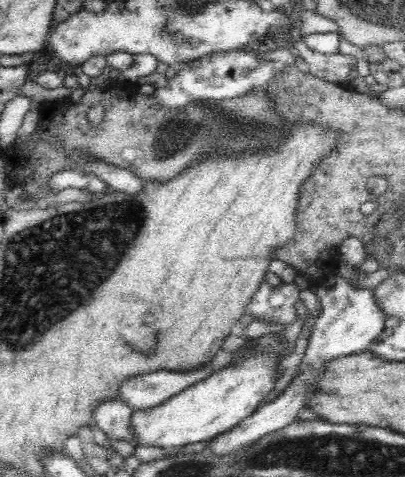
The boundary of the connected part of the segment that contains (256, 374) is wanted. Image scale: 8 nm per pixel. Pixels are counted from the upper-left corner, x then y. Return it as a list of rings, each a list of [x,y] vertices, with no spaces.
[[[269,334],[261,336],[258,339],[251,339],[247,343],[252,346],[250,353],[247,353],[242,359],[229,363],[226,367],[213,372],[206,379],[199,380],[198,383],[188,386],[184,391],[169,400],[154,406],[153,408],[139,409],[133,412],[131,416],[131,431],[135,437],[134,446],[145,448],[163,447],[164,449],[178,448],[186,444],[195,444],[202,440],[214,439],[218,434],[227,432],[241,420],[251,416],[261,400],[265,400],[272,392],[274,383],[277,382],[277,364],[279,360],[285,360],[285,343],[282,334]]]

